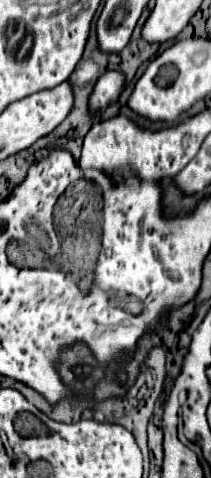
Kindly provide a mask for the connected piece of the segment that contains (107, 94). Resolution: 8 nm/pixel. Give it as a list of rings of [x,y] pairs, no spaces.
[[[108,71],[100,77],[100,83],[96,83],[92,95],[90,95],[90,111],[100,111],[114,103],[124,89],[124,75],[118,71]]]

